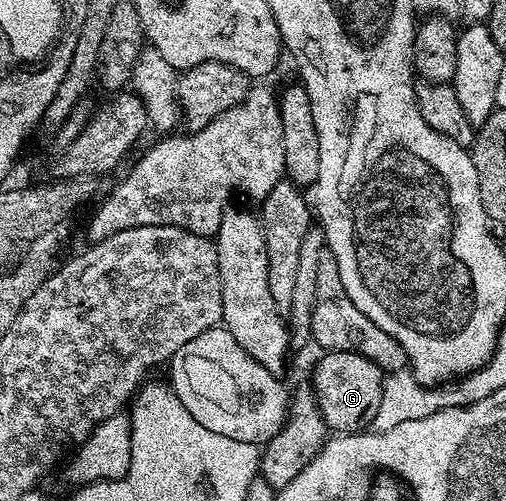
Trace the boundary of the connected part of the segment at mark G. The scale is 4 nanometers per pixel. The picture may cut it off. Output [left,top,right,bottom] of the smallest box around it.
[309,352,383,434]

